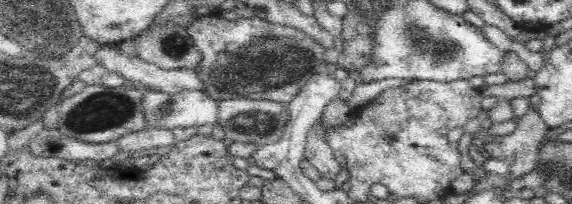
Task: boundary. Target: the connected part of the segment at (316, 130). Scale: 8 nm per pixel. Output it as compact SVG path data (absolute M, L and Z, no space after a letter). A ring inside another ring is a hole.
M320 118L307 135L304 157L318 170L321 179L334 181L343 170L335 160L334 150L328 143L328 132L336 128L340 126L328 126Z

